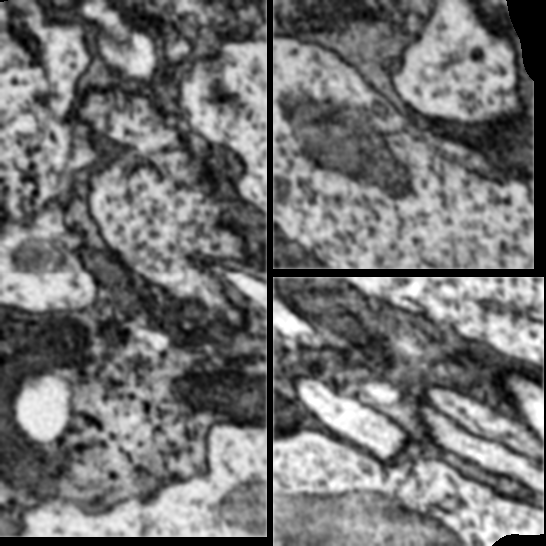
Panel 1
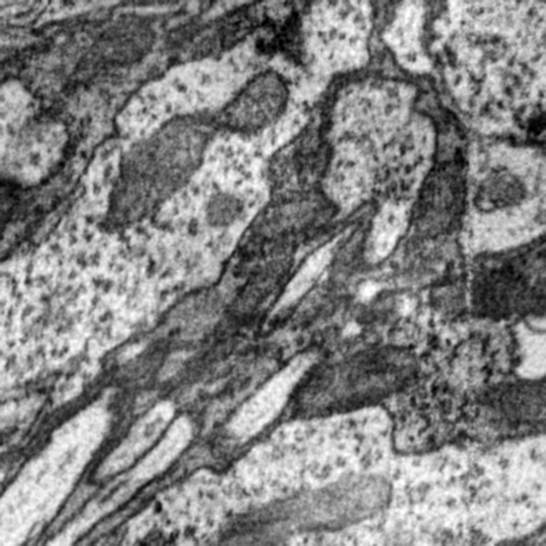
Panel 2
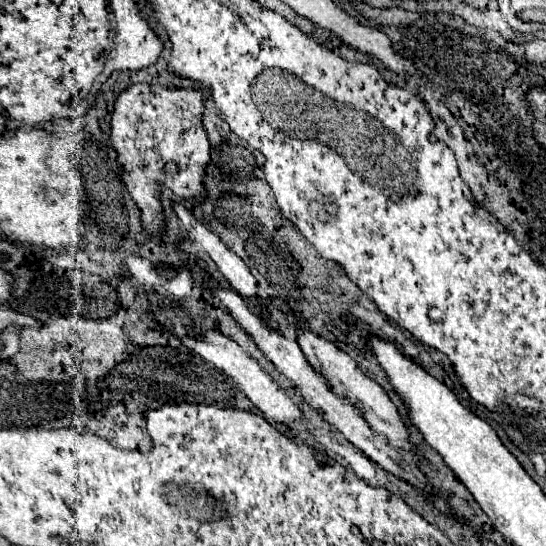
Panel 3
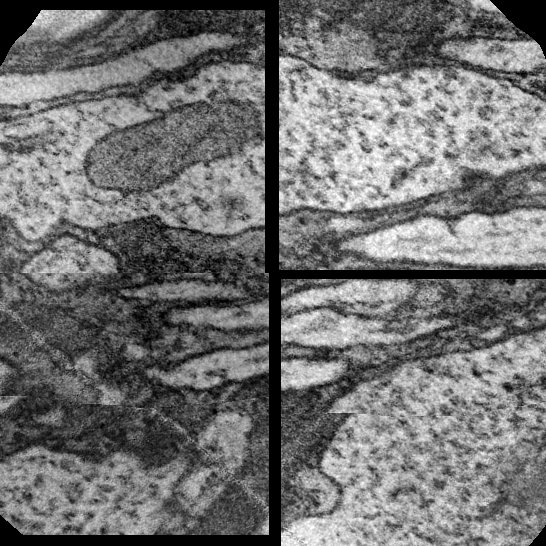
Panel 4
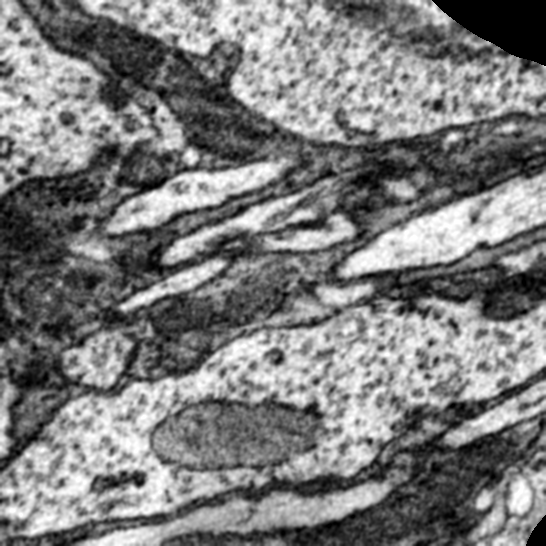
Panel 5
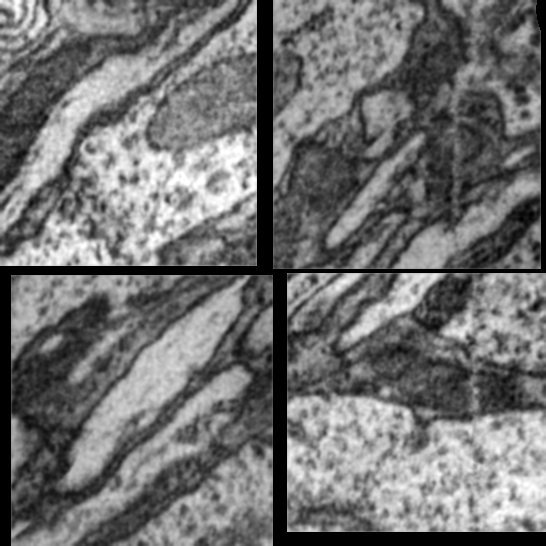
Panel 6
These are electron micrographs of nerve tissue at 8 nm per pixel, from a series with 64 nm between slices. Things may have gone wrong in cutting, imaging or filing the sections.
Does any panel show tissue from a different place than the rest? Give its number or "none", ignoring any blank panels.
none

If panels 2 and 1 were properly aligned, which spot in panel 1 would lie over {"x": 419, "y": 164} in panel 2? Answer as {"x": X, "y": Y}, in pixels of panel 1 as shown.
{"x": 110, "y": 211}

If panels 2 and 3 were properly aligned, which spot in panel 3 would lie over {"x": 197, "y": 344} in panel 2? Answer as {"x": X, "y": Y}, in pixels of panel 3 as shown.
{"x": 348, "y": 344}

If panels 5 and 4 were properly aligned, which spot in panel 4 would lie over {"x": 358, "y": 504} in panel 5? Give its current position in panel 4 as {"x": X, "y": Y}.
{"x": 250, "y": 34}

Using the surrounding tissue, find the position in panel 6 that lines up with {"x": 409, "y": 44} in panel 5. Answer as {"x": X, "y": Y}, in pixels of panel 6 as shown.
{"x": 261, "y": 543}

